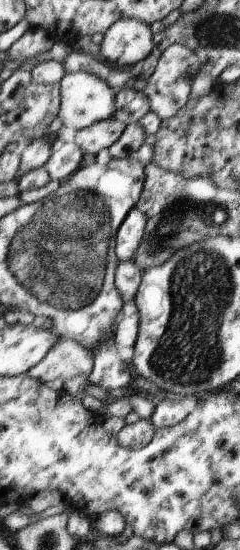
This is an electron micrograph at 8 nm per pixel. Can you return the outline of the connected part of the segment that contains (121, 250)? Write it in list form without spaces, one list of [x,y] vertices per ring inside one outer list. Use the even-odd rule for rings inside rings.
[[[135,207],[128,210],[126,217],[124,217],[114,234],[114,253],[117,261],[134,259],[134,253],[136,253],[144,233],[145,223],[146,217]]]

